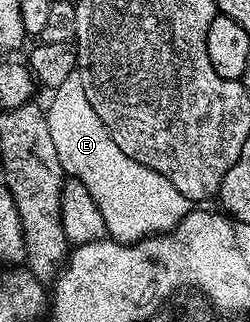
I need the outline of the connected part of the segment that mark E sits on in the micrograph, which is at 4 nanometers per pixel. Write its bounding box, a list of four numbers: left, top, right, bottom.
[46,71,193,242]

